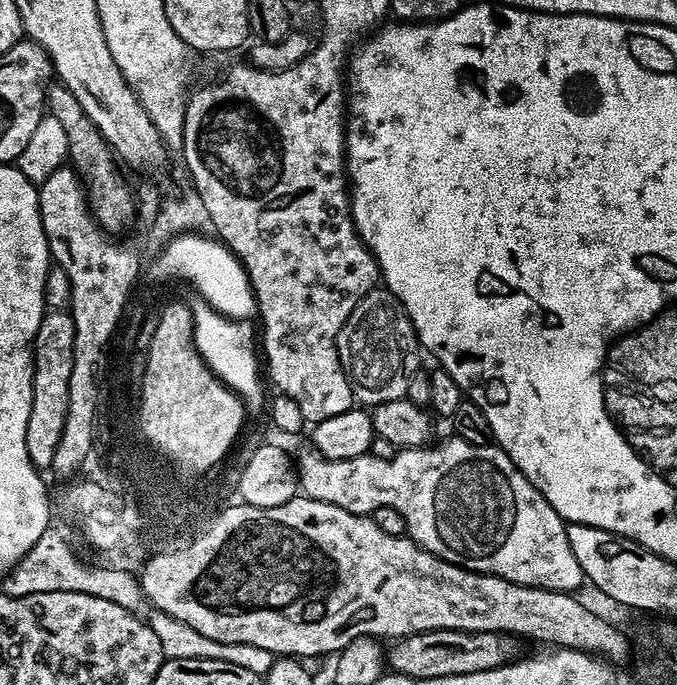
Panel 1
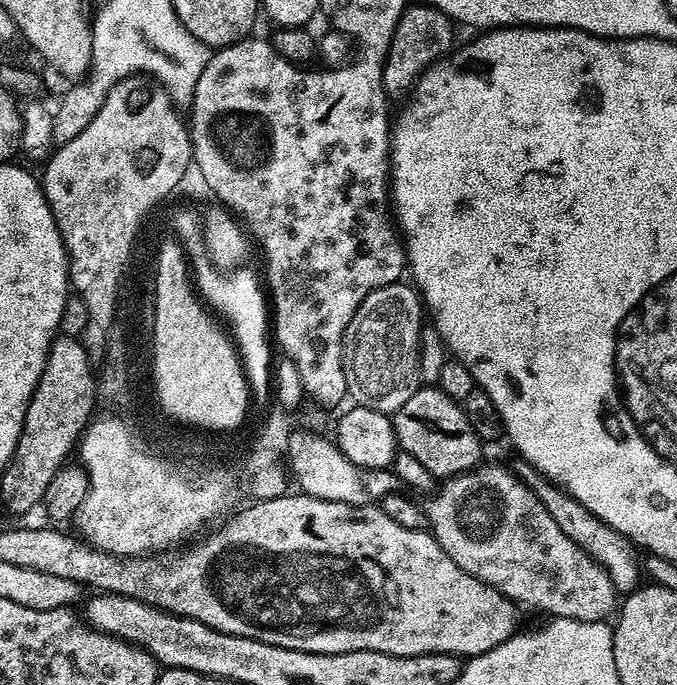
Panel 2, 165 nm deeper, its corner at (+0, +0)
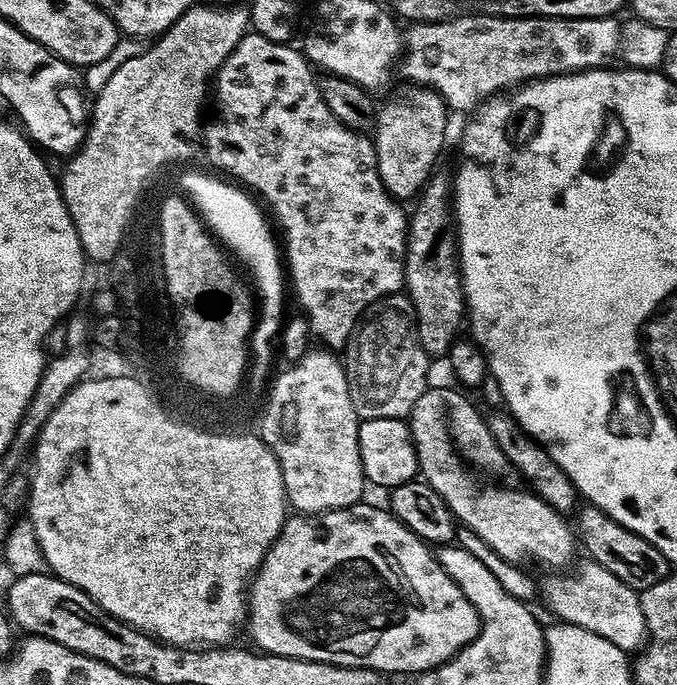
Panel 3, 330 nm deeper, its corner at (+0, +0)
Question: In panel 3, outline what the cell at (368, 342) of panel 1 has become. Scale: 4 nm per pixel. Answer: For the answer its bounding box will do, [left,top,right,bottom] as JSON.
[342,295,430,420]

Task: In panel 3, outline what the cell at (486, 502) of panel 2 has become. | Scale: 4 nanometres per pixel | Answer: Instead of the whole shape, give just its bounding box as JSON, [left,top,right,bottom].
[538,558,649,654]

